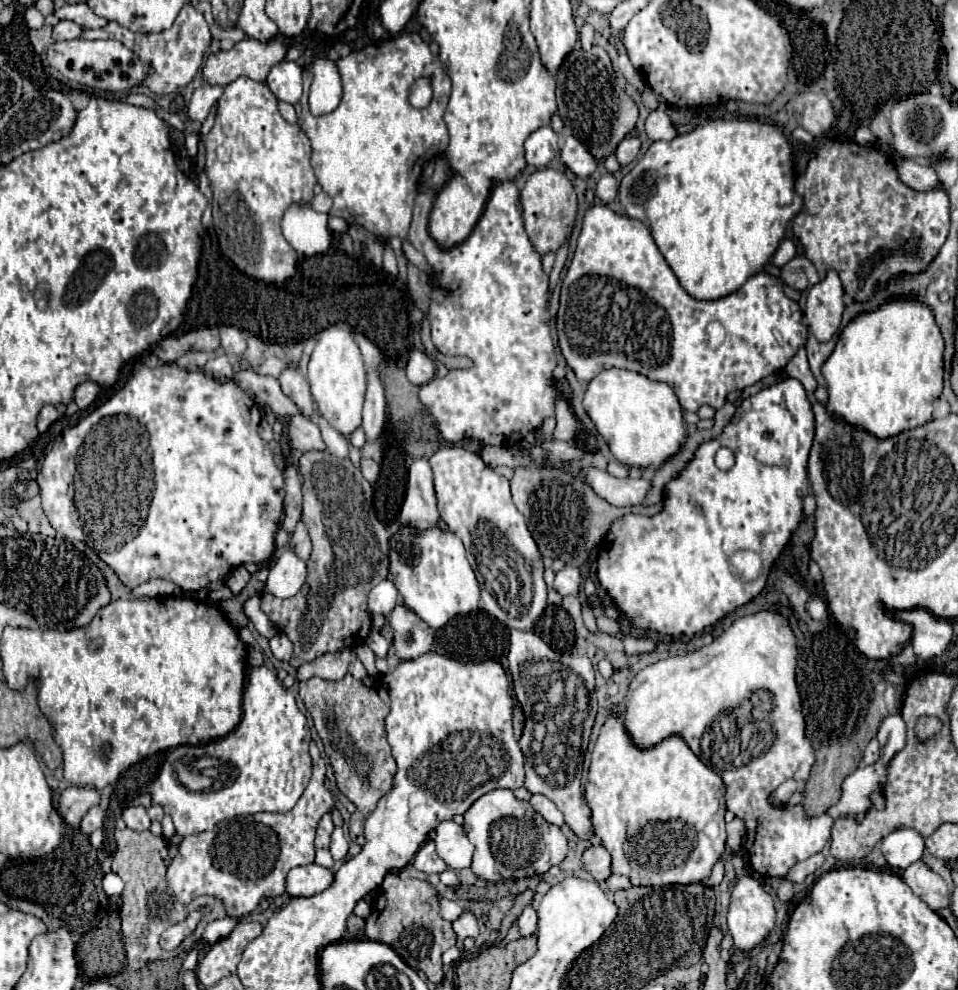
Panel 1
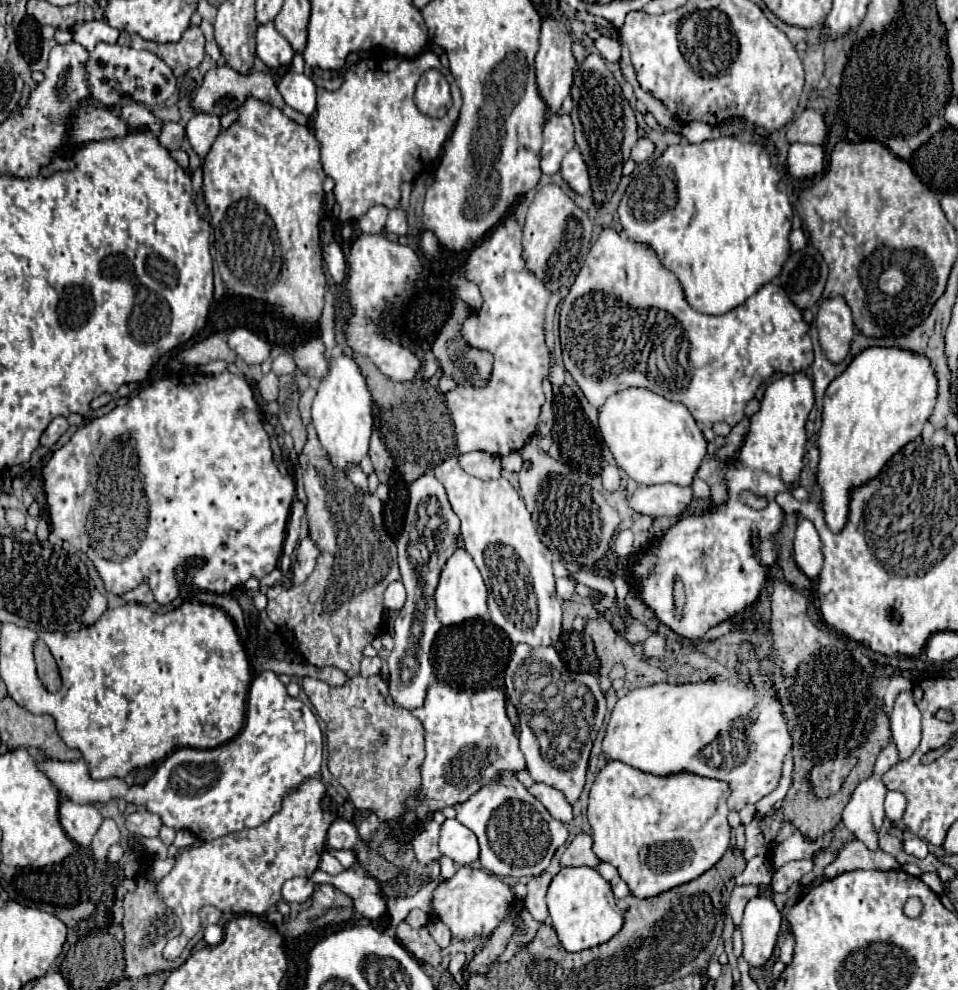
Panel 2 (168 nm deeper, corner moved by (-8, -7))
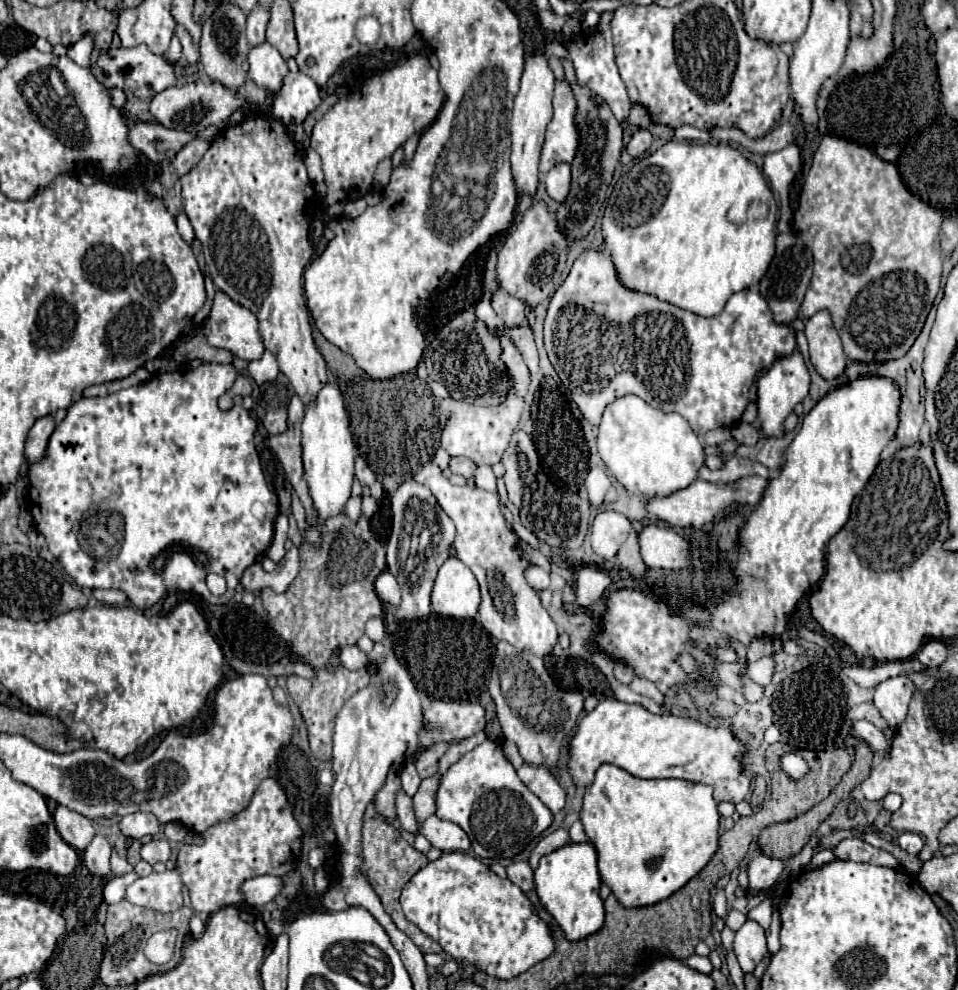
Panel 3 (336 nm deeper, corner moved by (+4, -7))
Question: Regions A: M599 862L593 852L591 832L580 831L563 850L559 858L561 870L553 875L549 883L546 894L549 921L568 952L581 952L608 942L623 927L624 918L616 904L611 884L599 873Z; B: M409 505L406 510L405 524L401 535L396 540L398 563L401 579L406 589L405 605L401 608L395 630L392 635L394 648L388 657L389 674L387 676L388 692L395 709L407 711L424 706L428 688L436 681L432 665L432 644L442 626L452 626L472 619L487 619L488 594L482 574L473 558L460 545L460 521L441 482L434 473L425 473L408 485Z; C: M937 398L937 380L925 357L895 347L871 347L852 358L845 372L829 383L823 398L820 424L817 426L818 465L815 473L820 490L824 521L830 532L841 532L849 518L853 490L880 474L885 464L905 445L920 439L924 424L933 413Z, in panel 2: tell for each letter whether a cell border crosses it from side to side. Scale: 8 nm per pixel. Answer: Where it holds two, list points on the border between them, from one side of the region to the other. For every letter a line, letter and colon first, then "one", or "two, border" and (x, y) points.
A: two, border (562, 866), (583, 864), (597, 869)
B: two, border (459, 544), (444, 563), (433, 594), (436, 616), (442, 625)
C: one

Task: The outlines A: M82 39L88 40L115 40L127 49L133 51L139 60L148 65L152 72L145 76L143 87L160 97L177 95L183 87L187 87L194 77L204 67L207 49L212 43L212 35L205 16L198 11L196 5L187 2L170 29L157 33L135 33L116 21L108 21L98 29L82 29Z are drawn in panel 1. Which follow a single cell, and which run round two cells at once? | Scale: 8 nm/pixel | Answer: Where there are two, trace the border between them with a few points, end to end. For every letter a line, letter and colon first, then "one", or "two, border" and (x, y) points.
A: one

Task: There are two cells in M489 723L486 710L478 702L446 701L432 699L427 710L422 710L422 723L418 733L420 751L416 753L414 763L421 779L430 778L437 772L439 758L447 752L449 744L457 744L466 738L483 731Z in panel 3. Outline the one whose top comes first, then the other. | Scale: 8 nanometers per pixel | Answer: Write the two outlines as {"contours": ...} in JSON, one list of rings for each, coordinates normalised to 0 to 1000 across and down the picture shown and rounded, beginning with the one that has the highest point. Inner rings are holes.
{"contours":[[[[451,706],[446,717],[441,717],[436,740],[438,759],[454,752],[477,752],[504,738],[510,730],[507,717],[499,709]]],[[[457,751],[448,758],[434,761],[432,771],[439,787],[449,786],[455,782],[456,770],[467,760],[467,756],[469,756],[469,751]]]]}

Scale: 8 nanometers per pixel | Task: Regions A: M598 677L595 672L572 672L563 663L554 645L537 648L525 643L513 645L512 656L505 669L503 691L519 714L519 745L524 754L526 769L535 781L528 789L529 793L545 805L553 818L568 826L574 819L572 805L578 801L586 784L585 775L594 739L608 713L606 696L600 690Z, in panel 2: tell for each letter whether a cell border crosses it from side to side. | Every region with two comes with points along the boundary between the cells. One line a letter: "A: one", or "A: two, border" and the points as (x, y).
A: two, border (535, 782), (542, 781), (556, 787), (571, 805)

